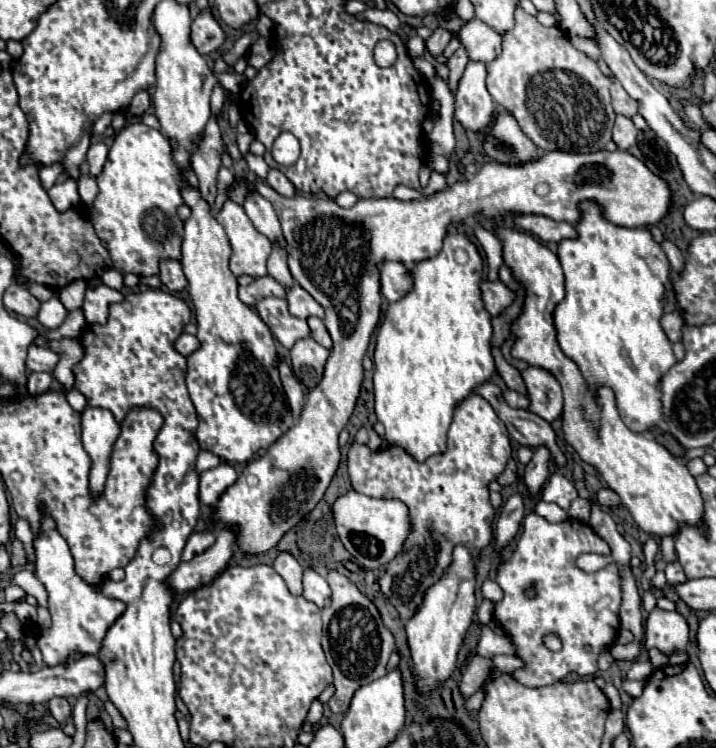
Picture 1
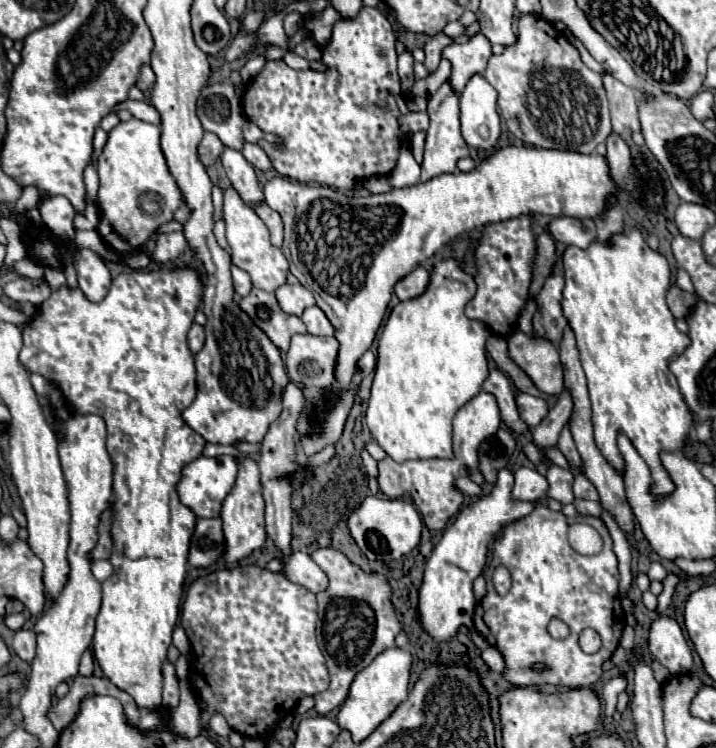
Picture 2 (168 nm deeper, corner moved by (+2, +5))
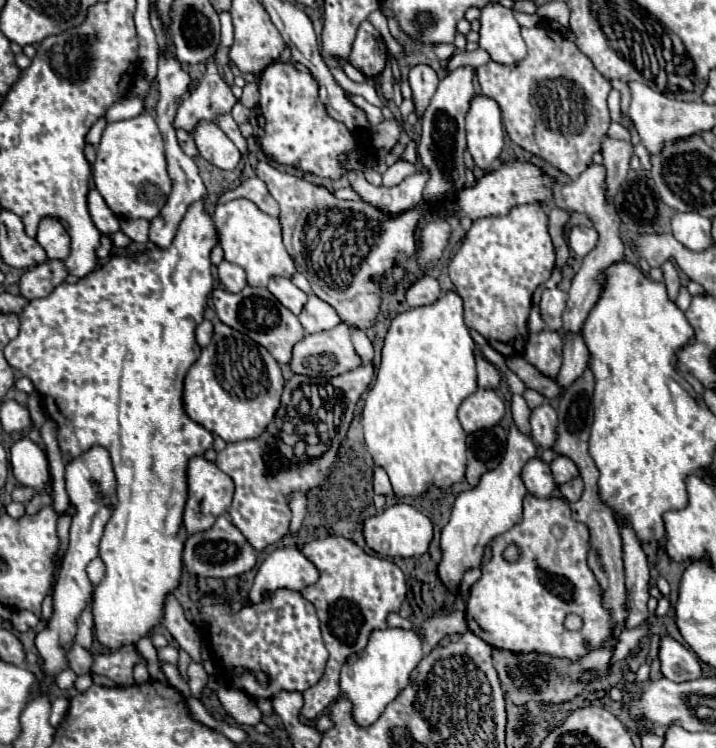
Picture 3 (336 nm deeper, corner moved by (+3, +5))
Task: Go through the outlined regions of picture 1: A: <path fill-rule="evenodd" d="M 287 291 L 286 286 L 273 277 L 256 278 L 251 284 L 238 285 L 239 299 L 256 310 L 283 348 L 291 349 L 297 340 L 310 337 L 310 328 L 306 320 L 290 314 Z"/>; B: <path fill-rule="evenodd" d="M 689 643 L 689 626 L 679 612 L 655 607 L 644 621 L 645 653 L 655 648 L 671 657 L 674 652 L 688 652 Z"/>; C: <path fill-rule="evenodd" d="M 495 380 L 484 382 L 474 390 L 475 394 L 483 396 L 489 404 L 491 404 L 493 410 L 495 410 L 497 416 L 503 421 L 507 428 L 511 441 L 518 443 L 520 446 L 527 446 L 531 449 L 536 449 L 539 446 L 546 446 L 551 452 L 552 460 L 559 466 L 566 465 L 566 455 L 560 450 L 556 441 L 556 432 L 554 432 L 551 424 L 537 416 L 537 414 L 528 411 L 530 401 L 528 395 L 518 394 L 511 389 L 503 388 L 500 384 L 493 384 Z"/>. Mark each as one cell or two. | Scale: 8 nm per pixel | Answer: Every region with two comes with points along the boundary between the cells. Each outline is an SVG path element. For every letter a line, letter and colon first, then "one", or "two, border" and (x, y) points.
A: two, border (285, 299), (283, 297), (266, 295), (259, 299), (253, 308)
B: one
C: two, border (504, 388), (502, 395), (507, 403), (512, 407), (527, 410)

